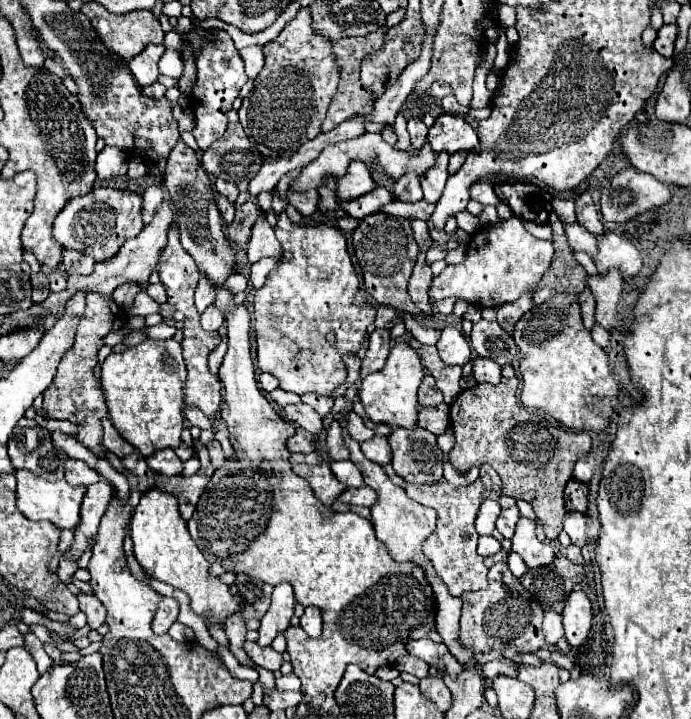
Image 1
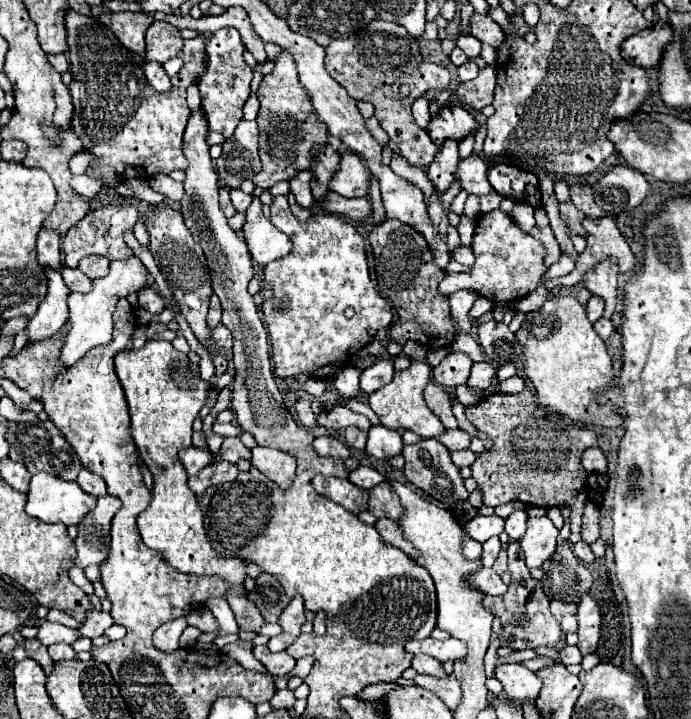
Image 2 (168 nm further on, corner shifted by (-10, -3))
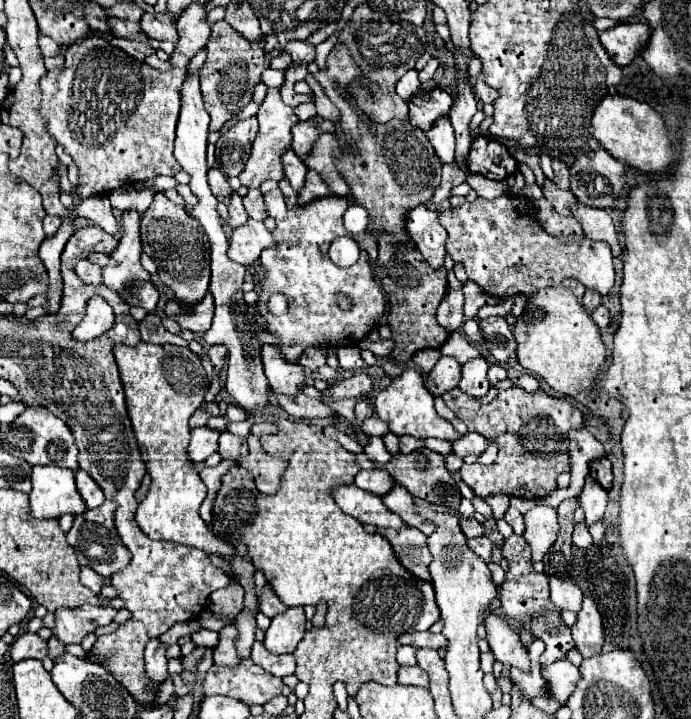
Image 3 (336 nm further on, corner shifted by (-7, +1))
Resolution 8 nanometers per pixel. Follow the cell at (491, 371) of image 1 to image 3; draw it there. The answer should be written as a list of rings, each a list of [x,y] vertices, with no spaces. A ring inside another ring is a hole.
[[[477,356],[473,360],[469,360],[467,364],[463,364],[461,368],[461,382],[459,382],[459,390],[473,396],[473,398],[481,398],[489,392],[489,382],[487,382],[487,360],[483,356]]]

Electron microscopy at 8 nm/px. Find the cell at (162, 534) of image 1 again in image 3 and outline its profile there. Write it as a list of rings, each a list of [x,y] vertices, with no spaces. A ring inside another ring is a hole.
[[[139,342],[133,348],[117,344],[113,354],[119,366],[133,432],[151,476],[147,498],[137,506],[139,528],[155,540],[171,540],[199,548],[207,554],[223,554],[225,558],[233,558],[235,548],[231,543],[213,536],[199,516],[199,506],[205,500],[207,488],[187,454],[189,418],[203,404],[209,388],[209,378],[203,370],[201,358],[189,348],[149,342]]]

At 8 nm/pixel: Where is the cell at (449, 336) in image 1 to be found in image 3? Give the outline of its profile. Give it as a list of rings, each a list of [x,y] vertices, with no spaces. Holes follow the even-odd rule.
[[[443,356],[429,372],[425,386],[433,396],[443,396],[445,392],[457,388],[459,378],[461,378],[461,364],[455,358]],[[433,386],[435,386],[435,390],[433,390]]]

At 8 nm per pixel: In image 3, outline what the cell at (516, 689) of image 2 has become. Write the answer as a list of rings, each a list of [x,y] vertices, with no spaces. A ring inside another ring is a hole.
[[[495,610],[485,612],[485,628],[487,628],[487,642],[491,646],[491,652],[501,664],[515,666],[519,670],[529,670],[531,660],[527,654],[527,648],[521,644],[519,634],[515,628]]]

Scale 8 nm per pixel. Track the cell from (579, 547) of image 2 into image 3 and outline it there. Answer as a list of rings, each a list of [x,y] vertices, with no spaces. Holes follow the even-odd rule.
[[[585,522],[575,524],[575,532],[573,532],[573,544],[577,548],[591,548],[593,546],[593,538],[589,534],[589,528]]]

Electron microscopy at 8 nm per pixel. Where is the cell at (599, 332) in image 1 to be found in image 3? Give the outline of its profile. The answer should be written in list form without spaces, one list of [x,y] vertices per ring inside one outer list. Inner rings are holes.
[[[605,306],[595,308],[595,310],[593,310],[593,314],[591,314],[591,318],[595,320],[595,324],[597,324],[601,330],[609,326],[609,310],[607,310]]]

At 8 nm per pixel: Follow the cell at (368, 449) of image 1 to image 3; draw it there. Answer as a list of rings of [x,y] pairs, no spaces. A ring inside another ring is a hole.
[[[371,416],[371,418],[367,418],[363,424],[361,424],[361,430],[369,436],[369,438],[373,438],[373,436],[379,436],[379,438],[383,438],[387,432],[389,432],[389,428],[387,428],[387,424],[383,422],[383,420],[379,420],[377,416]]]

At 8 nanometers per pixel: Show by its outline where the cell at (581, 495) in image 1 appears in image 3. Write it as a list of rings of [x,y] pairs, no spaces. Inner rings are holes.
[[[603,456],[603,458],[597,458],[597,462],[593,462],[589,466],[589,474],[605,488],[609,490],[611,488],[611,482],[613,482],[613,472],[611,472],[611,462]]]

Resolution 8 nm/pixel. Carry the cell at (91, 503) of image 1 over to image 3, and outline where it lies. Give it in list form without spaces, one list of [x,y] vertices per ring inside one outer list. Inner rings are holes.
[[[105,500],[105,504],[101,504],[101,508],[87,510],[85,514],[75,516],[75,522],[73,522],[69,536],[67,536],[67,542],[79,554],[77,556],[79,564],[93,568],[95,572],[99,572],[105,578],[119,572],[121,568],[125,568],[131,560],[131,552],[125,548],[125,544],[121,542],[121,538],[115,530],[115,510],[117,510],[117,504]]]

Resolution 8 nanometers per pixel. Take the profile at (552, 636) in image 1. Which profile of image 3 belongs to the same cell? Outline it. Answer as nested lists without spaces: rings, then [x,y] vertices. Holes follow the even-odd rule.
[[[549,576],[549,584],[551,584],[551,602],[555,604],[557,610],[579,612],[583,592],[571,578]]]

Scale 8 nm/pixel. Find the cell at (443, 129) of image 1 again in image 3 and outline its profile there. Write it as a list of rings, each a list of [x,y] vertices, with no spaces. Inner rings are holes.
[[[419,88],[417,94],[407,104],[409,104],[409,122],[421,130],[429,130],[435,118],[449,112],[453,100],[441,88],[433,88],[433,90]]]

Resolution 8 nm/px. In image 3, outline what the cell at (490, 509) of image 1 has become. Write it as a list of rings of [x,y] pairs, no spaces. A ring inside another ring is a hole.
[[[461,518],[461,530],[467,538],[483,536],[483,524],[479,524],[475,518]]]

